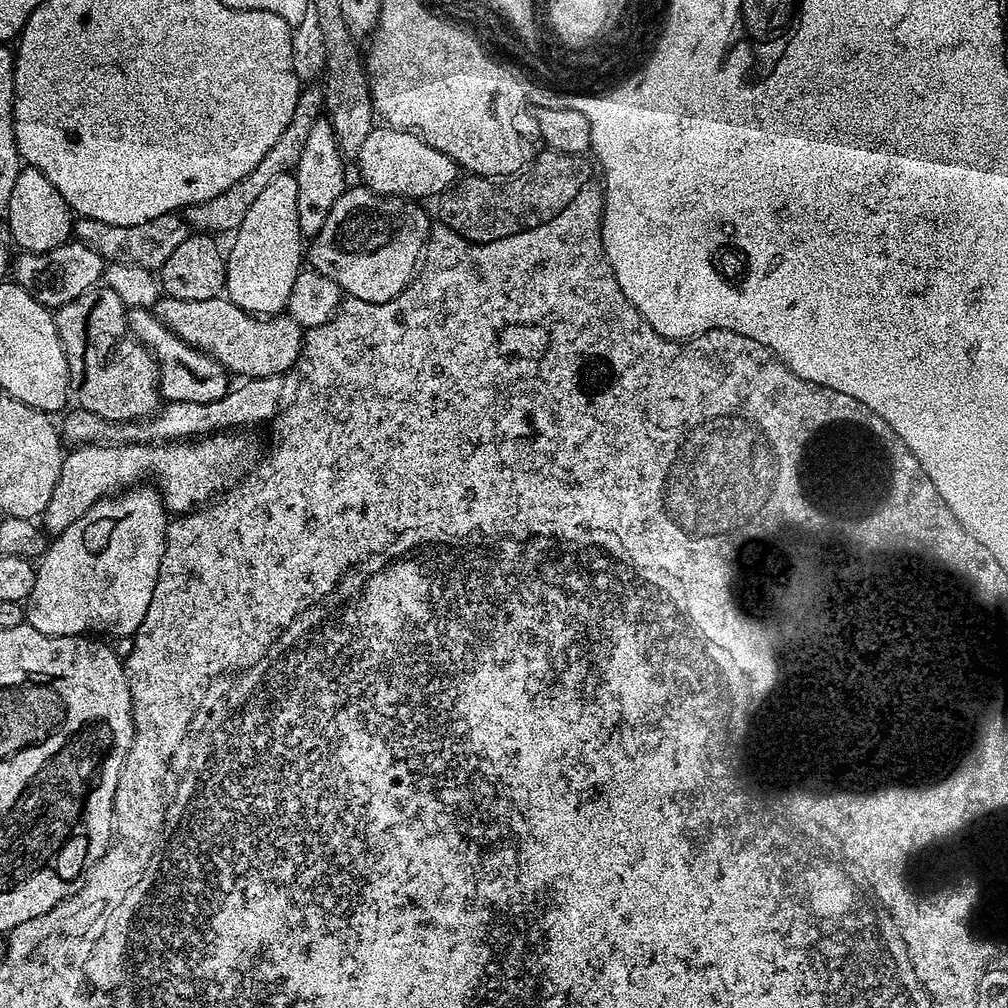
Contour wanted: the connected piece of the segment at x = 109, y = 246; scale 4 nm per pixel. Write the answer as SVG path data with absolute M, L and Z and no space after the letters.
M169 214L134 226L114 226L106 222L80 218L74 224L74 236L79 243L92 248L108 264L129 264L139 268L158 270L166 257L190 235L183 215Z

